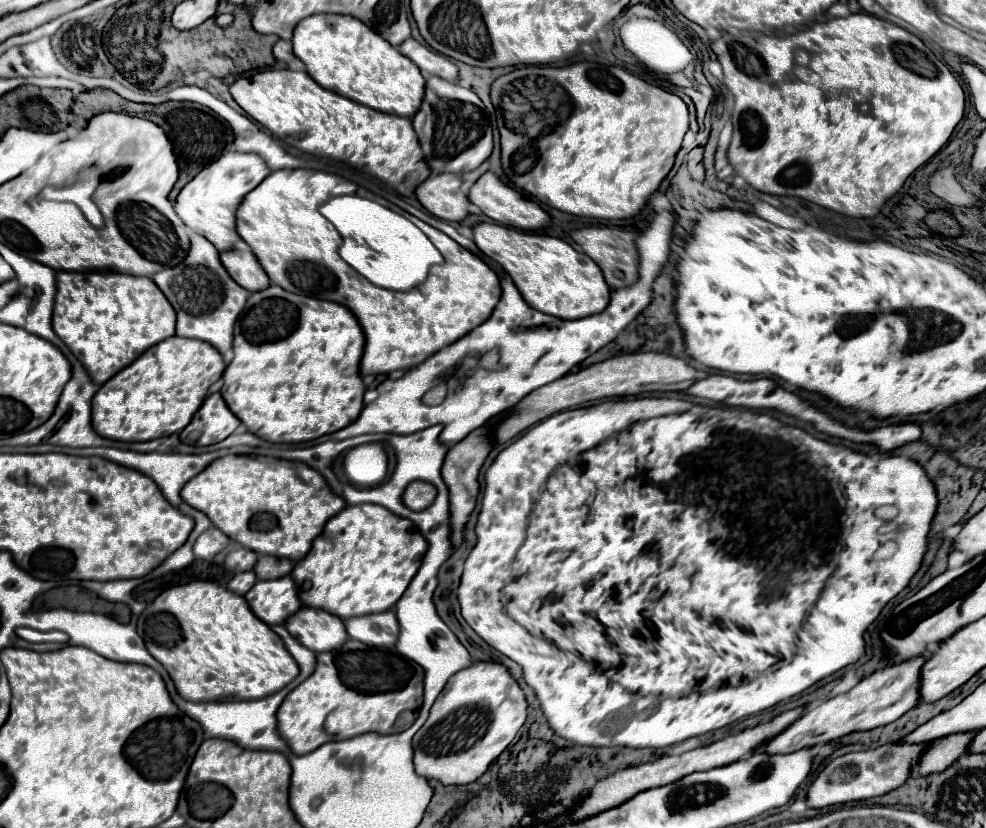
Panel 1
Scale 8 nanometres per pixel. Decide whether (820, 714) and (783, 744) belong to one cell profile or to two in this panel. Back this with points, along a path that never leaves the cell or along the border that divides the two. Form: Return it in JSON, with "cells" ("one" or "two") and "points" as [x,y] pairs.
{"cells":"one","points":[[814,726],[790,736]]}

